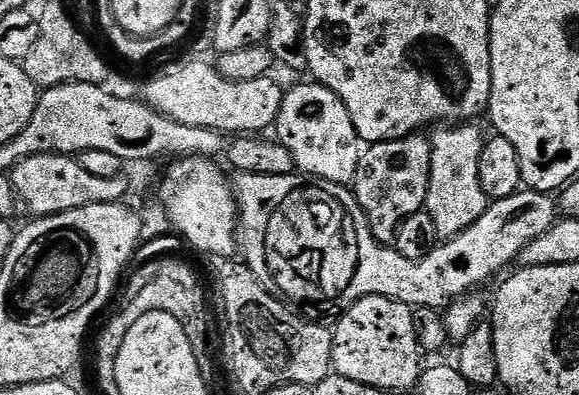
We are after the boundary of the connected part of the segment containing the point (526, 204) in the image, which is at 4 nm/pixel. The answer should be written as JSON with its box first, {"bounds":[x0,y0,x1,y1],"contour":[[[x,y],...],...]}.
{"bounds":[233,172,557,308],"contour":[[[298,172],[294,174],[286,174],[285,176],[265,176],[264,174],[239,174],[233,182],[233,193],[237,203],[237,242],[241,247],[242,261],[251,269],[253,276],[257,276],[257,280],[265,289],[274,294],[280,300],[286,300],[288,303],[295,302],[336,302],[339,308],[346,308],[351,303],[372,294],[373,296],[381,296],[382,298],[392,298],[398,302],[404,302],[406,306],[412,308],[443,308],[455,301],[456,298],[462,298],[464,294],[474,291],[475,286],[479,286],[482,282],[487,282],[494,276],[498,270],[506,271],[509,262],[515,262],[518,259],[520,251],[529,245],[537,236],[541,236],[541,232],[545,232],[557,220],[557,202],[551,194],[538,194],[536,190],[526,188],[520,189],[518,194],[509,196],[508,198],[500,198],[492,201],[488,205],[487,211],[481,216],[481,220],[477,220],[469,228],[465,228],[456,238],[448,238],[440,241],[435,249],[431,250],[424,258],[417,260],[409,260],[405,256],[401,256],[390,245],[378,242],[373,236],[373,232],[367,223],[367,213],[363,211],[357,204],[354,189],[346,186],[338,186],[329,180],[321,180],[313,178]]]}

